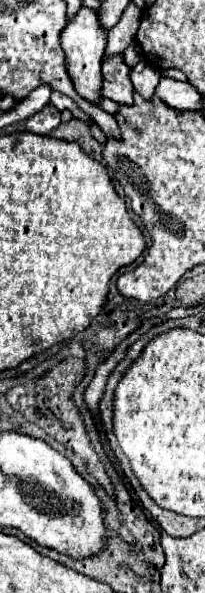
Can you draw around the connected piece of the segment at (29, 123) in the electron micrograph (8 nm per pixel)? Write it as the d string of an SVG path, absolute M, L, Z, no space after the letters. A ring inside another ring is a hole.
M46 104L42 111L30 115L28 119L22 121L22 125L24 125L26 131L30 131L30 133L38 133L38 135L40 135L40 133L42 133L42 135L50 133L50 131L60 123L61 113L50 104Z

